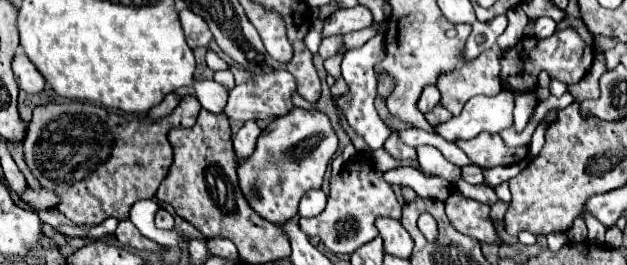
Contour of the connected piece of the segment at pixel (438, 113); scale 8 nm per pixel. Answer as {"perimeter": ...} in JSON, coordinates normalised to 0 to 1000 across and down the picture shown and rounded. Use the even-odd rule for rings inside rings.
{"perimeter":[[[695,396],[689,419],[679,426],[679,457],[689,464],[689,472],[699,472],[699,464],[708,464],[721,442],[721,426],[715,426],[715,411],[708,411],[705,396]]]}

